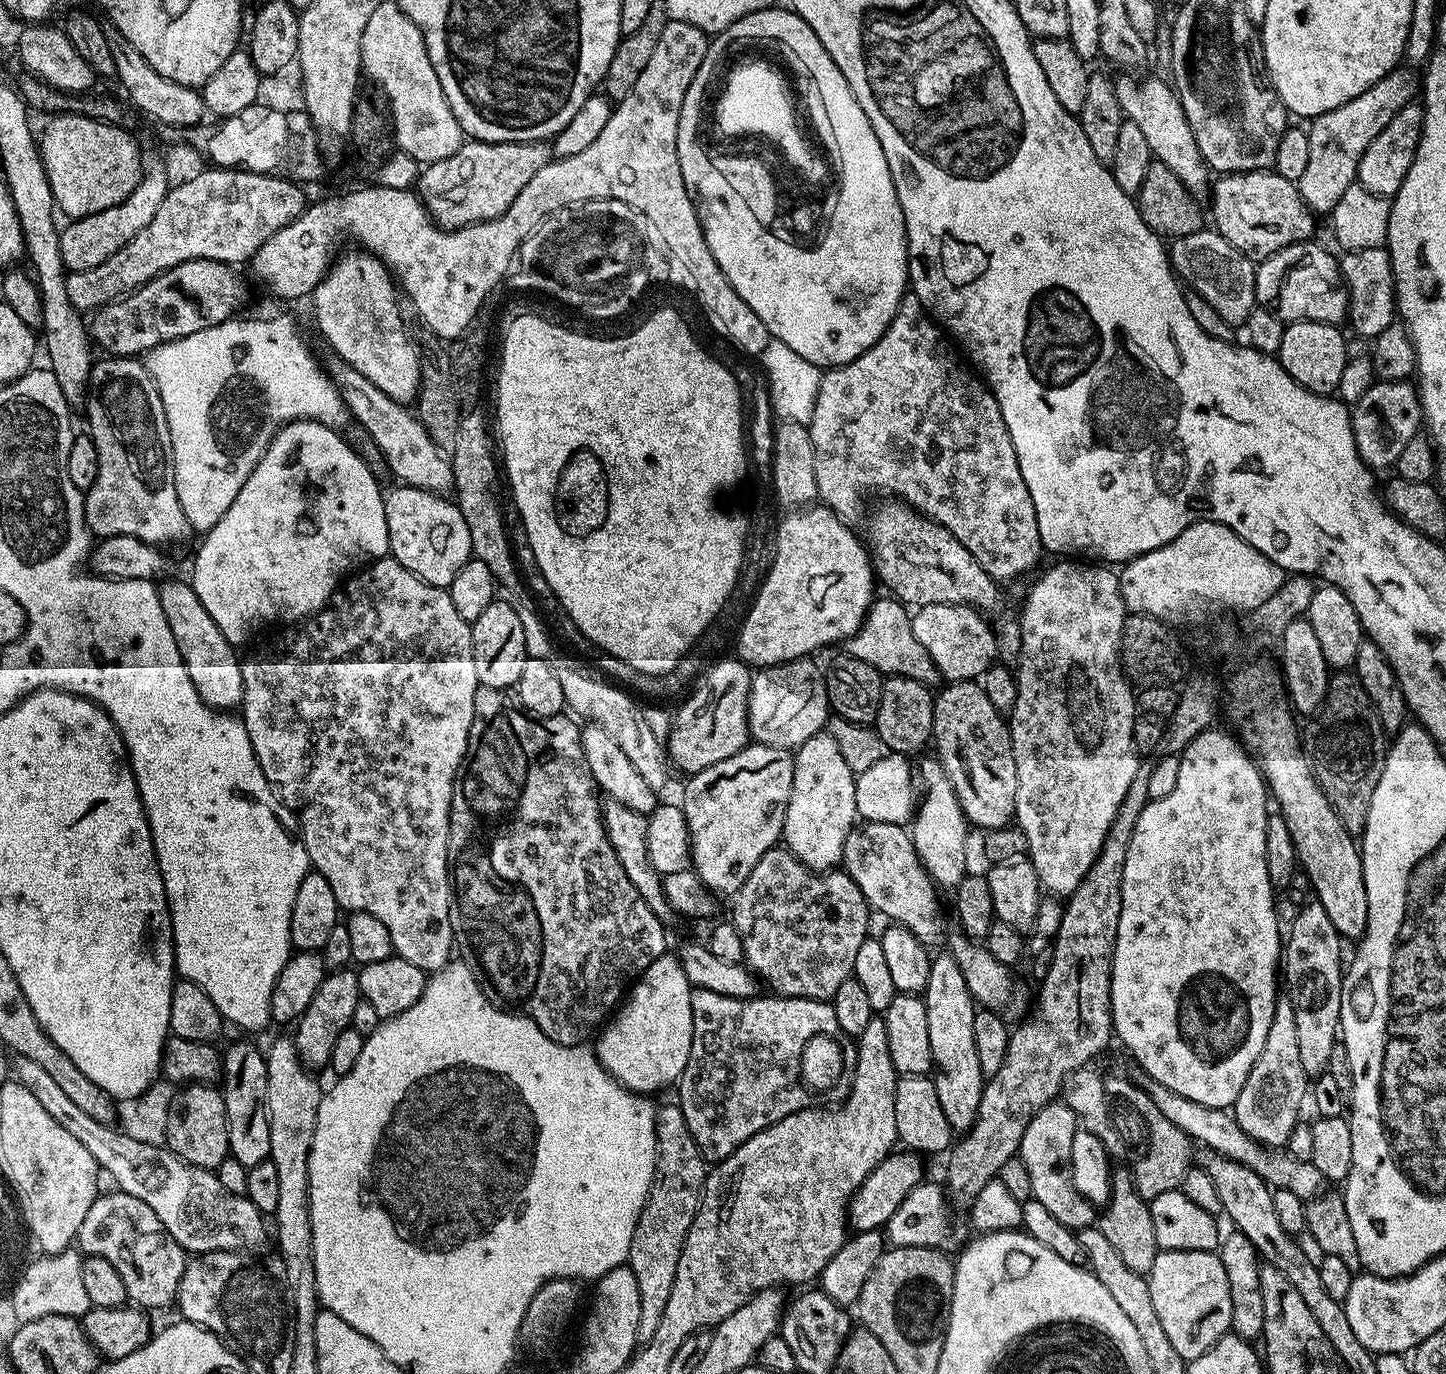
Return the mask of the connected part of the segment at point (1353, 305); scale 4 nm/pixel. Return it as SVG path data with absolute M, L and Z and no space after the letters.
M1383 248L1348 250L1339 257L1340 273L1348 291L1347 323L1357 337L1375 338L1396 320L1396 283L1388 251Z

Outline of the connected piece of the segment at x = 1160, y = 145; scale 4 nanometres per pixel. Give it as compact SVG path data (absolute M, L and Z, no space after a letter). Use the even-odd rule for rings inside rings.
M1121 77L1115 79L1114 86L1115 96L1125 117L1141 127L1153 157L1170 167L1192 196L1202 198L1204 195L1205 197L1210 190L1210 179L1208 180L1210 170L1198 150L1193 131L1190 130L1189 120L1185 116L1185 111L1182 110L1180 97L1171 83L1158 78L1150 78L1139 83L1134 80L1135 77Z

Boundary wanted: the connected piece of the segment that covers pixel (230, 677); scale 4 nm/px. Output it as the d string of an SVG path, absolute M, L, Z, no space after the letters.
M165 579L159 585L160 609L166 614L166 623L170 625L170 634L174 634L174 642L178 645L178 654L182 654L182 662L186 666L186 674L198 690L204 704L217 710L236 710L243 705L244 687L242 686L241 657L236 657L237 649L218 630L218 622L210 618L206 606L198 598L191 583L184 580Z

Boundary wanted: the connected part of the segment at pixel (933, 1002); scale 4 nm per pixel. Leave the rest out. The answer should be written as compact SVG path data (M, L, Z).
M951 954L932 956L930 978L922 999L926 1006L926 1022L930 1022L930 1050L938 1102L942 1102L942 1114L946 1114L946 1122L950 1122L953 1133L964 1134L975 1122L986 1077L982 1074L982 1066L978 1066L978 1050L974 1046L974 1014L978 1008Z

